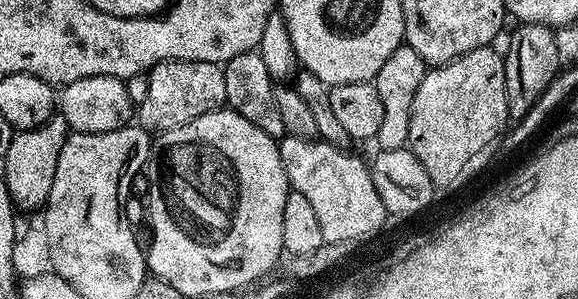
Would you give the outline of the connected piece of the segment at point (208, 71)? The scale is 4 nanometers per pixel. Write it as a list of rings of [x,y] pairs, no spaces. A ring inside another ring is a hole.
[[[163,61],[148,70],[146,76],[148,86],[144,100],[138,105],[138,121],[143,128],[156,135],[167,129],[177,129],[191,121],[199,121],[202,115],[215,113],[226,102],[224,70],[220,65],[209,61]]]

